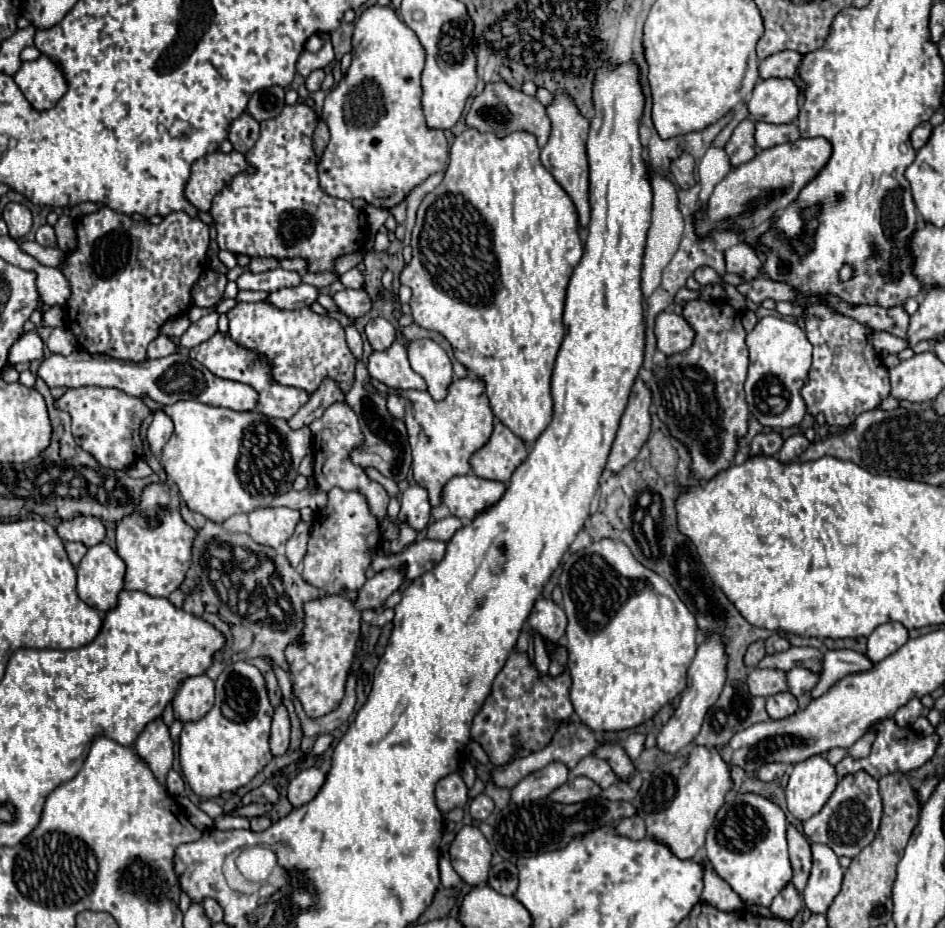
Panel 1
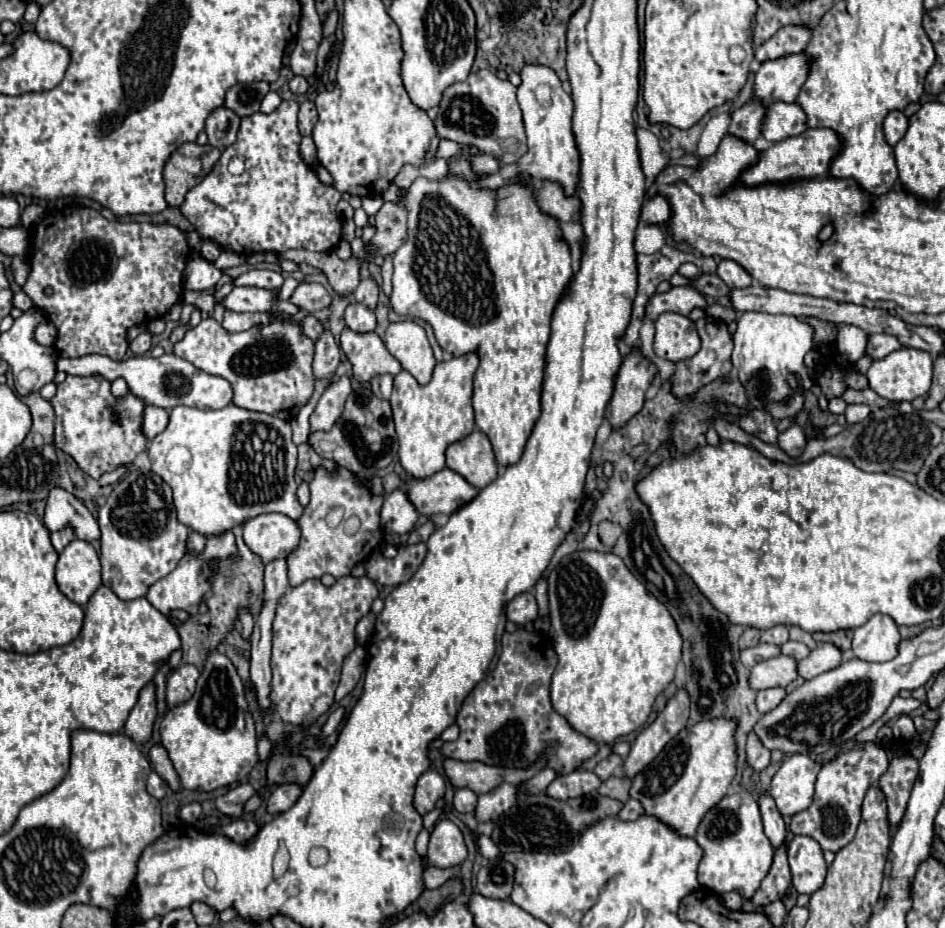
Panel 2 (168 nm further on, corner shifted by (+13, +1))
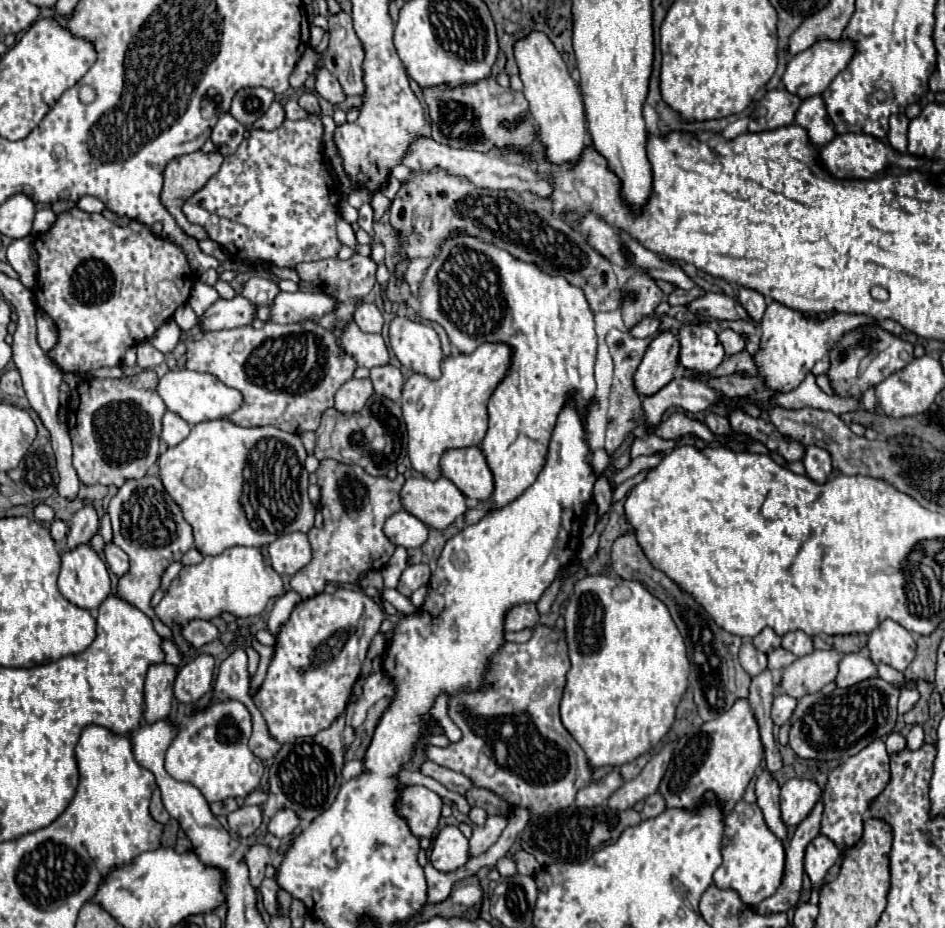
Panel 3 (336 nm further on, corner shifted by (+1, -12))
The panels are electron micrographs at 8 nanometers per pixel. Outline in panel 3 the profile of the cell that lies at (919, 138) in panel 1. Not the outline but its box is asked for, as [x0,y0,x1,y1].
[887,113,909,153]

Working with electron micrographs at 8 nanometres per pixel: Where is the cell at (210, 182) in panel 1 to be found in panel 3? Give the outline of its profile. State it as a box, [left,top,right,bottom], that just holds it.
[161,151,224,241]

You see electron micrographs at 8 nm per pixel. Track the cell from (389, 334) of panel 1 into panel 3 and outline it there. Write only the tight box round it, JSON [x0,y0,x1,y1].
[353,301,383,333]

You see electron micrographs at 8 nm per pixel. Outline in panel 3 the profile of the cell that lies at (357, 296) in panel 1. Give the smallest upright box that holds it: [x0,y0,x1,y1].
[271,293,335,323]

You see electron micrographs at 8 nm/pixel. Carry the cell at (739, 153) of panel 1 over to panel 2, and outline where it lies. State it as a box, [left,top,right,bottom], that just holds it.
[727,100,765,144]

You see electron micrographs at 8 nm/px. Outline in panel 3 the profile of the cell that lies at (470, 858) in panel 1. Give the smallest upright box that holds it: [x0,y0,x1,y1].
[429,825,469,871]

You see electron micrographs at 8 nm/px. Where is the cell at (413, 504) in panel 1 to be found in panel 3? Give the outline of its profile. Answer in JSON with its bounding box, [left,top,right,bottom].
[385,511,427,547]

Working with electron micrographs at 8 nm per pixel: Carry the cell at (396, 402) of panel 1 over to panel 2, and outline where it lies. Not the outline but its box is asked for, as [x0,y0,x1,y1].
[371,376,393,400]

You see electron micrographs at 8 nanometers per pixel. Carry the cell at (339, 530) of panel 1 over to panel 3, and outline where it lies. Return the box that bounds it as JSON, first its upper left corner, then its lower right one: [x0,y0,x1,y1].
[291,459,405,599]

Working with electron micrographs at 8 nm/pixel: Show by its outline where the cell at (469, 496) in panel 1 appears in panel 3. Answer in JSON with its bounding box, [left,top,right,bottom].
[399,477,467,529]

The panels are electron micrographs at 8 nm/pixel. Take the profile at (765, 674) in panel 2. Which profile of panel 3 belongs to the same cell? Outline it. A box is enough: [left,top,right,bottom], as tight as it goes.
[779,649,841,699]

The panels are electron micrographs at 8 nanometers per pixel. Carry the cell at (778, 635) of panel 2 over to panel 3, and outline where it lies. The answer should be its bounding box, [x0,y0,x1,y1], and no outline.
[783,631,813,657]

